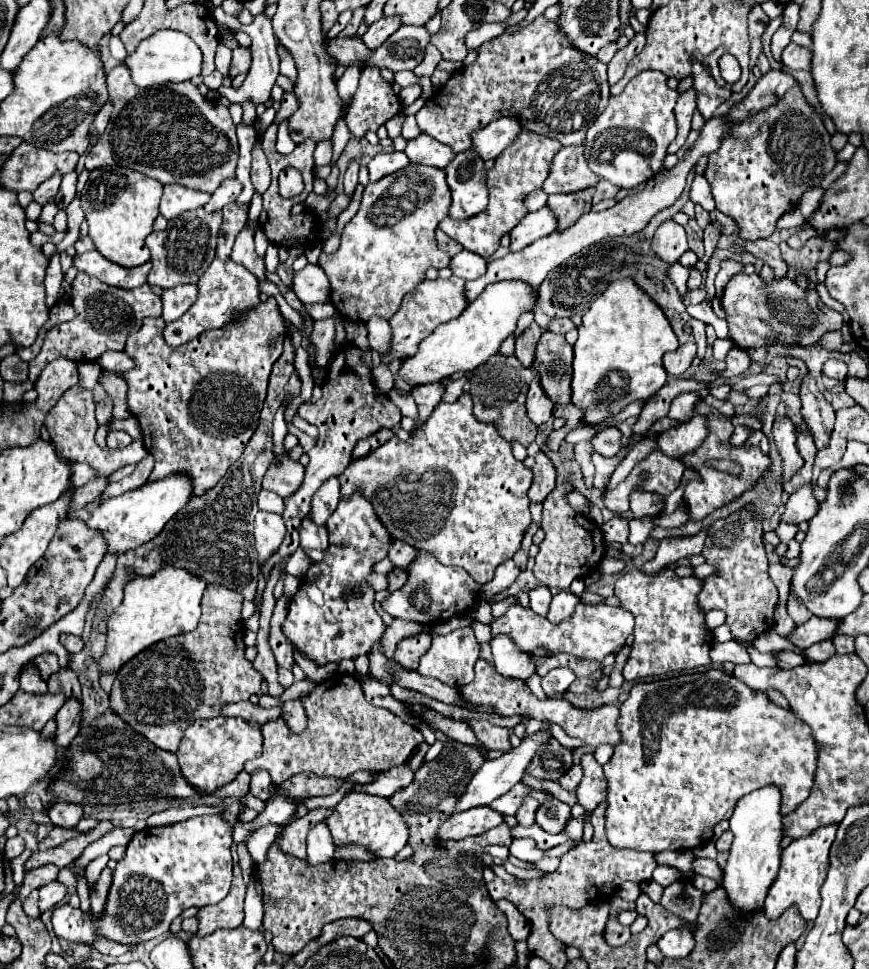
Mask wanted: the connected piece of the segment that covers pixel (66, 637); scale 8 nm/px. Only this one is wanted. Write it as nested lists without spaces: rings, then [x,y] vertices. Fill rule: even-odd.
[[[61,633],[61,635],[59,635],[59,639],[61,639],[61,643],[65,645],[65,649],[67,649],[69,653],[79,653],[79,651],[83,649],[83,639],[81,639],[81,637],[77,637],[77,635]]]

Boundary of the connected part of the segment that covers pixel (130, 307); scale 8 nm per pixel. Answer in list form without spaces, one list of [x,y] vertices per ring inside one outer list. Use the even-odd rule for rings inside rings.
[[[79,271],[71,289],[71,305],[75,309],[75,319],[69,323],[61,323],[47,333],[41,353],[29,363],[29,381],[37,381],[45,365],[59,357],[81,363],[97,361],[103,351],[123,351],[127,337],[143,325],[145,317],[161,317],[161,297],[155,295],[149,285],[141,285],[135,289],[119,289],[105,285],[99,279]]]

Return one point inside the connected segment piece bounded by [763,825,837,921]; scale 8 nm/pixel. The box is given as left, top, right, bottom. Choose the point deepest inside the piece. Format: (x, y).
(804, 864)

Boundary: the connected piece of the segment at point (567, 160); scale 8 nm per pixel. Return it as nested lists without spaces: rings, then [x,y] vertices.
[[[583,145],[577,147],[561,147],[553,159],[551,173],[543,183],[545,193],[575,193],[589,187],[597,187],[601,181],[599,175],[591,173],[587,167]]]

